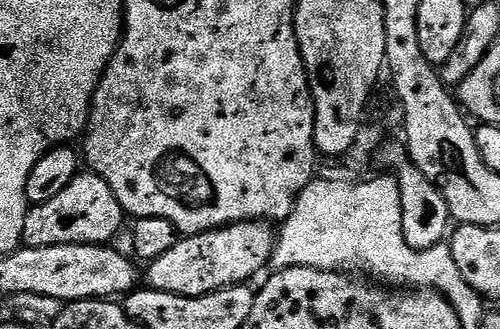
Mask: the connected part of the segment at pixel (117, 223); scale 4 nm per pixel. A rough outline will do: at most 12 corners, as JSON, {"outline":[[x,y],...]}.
{"outline":[[102,176],[33,205],[24,246],[102,246],[124,226]]}

